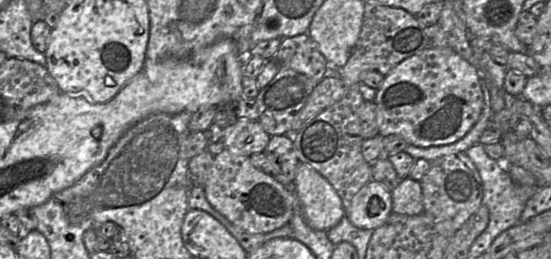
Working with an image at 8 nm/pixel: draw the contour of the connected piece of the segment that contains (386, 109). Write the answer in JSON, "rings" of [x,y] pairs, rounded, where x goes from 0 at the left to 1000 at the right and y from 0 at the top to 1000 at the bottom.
{"rings":[[[779,178],[697,297],[679,394],[695,529],[724,525],[742,560],[768,571],[815,560],[840,533],[875,436],[873,282],[815,178]]]}

